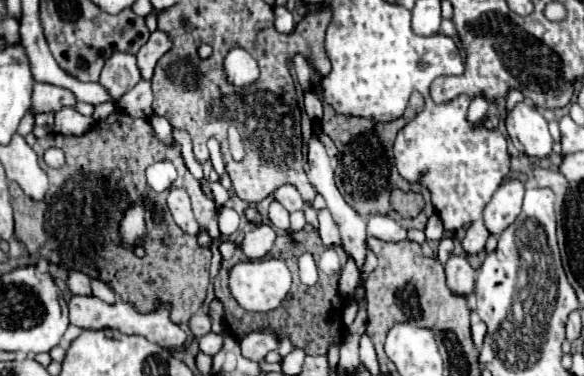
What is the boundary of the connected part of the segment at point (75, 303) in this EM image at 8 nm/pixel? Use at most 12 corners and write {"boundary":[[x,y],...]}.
{"boundary":[[93,295],[69,301],[71,325],[113,327],[173,351],[187,333],[169,319],[169,303],[139,313],[119,299]]}

